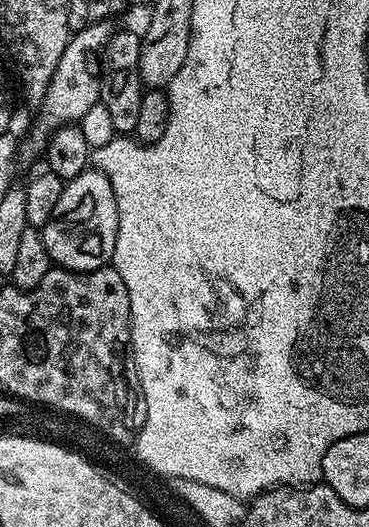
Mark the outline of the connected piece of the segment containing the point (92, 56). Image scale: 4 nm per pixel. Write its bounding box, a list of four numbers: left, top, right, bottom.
[37,21,114,133]

